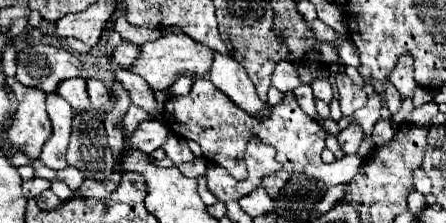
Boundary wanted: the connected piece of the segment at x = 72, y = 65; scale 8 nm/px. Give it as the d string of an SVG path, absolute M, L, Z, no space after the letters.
M28 46L18 52L16 80L42 92L54 92L62 80L80 76L80 72L82 62L64 48Z

